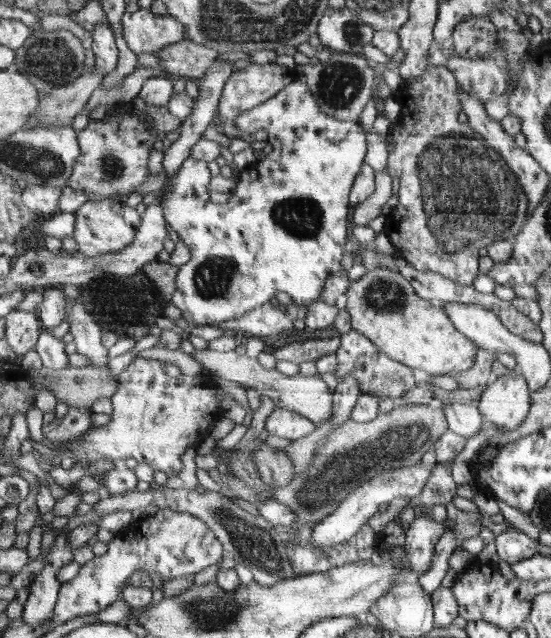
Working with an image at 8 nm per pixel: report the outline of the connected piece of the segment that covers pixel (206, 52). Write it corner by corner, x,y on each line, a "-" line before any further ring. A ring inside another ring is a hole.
184,40
158,51
162,69
174,75
201,79
220,53
213,48

